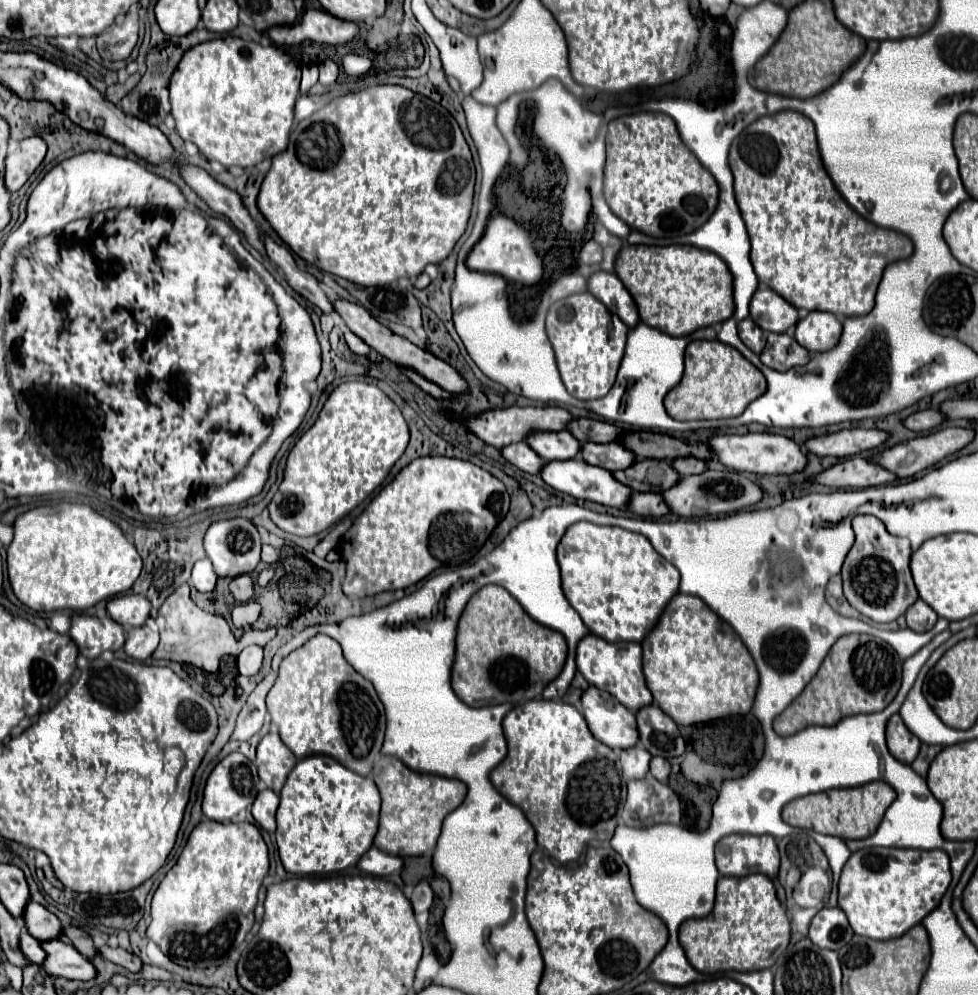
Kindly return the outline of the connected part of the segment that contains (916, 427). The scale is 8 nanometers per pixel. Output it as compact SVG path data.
M926 409L926 411L916 411L912 413L910 417L904 419L904 425L910 429L910 431L930 431L938 425L944 423L944 417L936 411L936 409Z

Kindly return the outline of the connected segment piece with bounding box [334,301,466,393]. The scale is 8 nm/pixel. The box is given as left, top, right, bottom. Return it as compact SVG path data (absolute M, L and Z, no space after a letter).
M336 301L334 305L336 305L336 313L346 321L346 325L352 329L352 333L356 333L362 341L366 341L366 343L368 343L374 351L378 351L380 355L388 357L390 361L394 361L396 365L400 365L400 367L404 367L404 369L416 371L418 375L422 375L424 379L436 383L438 387L442 387L442 389L448 391L448 393L466 391L466 381L456 373L456 369L452 369L452 367L450 367L448 363L444 363L442 359L434 357L430 351L426 351L426 349L422 349L422 347L410 343L408 339L404 339L404 337L392 333L386 325L378 323L364 307L360 307L360 305L356 305L356 303L348 303L348 301Z

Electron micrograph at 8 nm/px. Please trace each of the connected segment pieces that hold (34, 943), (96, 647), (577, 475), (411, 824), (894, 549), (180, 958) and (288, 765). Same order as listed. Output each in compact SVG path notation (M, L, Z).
M28 931L22 933L22 951L24 951L26 959L30 959L32 963L44 963L44 959L46 959L46 951L42 949L42 943L38 939L34 939Z
M74 615L68 635L78 645L78 651L88 659L96 659L102 651L118 651L126 641L122 625L118 625L110 617L96 619Z
M566 459L566 461L548 461L544 463L540 477L556 491L572 495L576 499L588 499L588 501L596 501L608 507L622 507L626 505L626 495L630 495L632 489L628 489L626 485L618 483L610 471L602 471L602 467L594 467L588 463L582 463L582 459Z
M380 757L374 765L372 779L382 797L380 825L374 837L374 847L398 857L418 857L434 849L444 817L454 811L466 795L466 785L462 781L416 773L396 757Z
M858 515L852 519L852 529L856 533L856 543L846 555L842 565L844 597L848 603L876 623L896 621L906 609L916 601L916 589L910 581L910 541L898 539L888 533L886 525L876 517Z
M204 819L200 821L186 845L180 853L176 865L166 873L162 883L158 885L152 897L152 911L150 911L150 925L148 925L148 939L152 939L174 963L192 969L206 969L220 965L230 949L238 947L246 933L254 925L254 907L258 901L258 891L262 879L268 873L268 847L252 823L218 823Z
M268 733L262 737L256 753L256 765L258 765L258 775L264 781L268 789L274 793L280 793L288 773L296 765L294 753L282 743L278 733Z

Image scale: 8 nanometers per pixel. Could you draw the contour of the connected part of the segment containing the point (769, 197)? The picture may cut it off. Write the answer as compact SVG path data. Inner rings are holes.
M796 111L760 117L734 139L728 161L734 175L736 203L750 235L750 261L758 281L774 289L796 309L830 311L838 317L866 315L874 307L874 295L884 267L910 257L914 247L904 233L864 221L864 217L842 199L822 167L814 123Z

